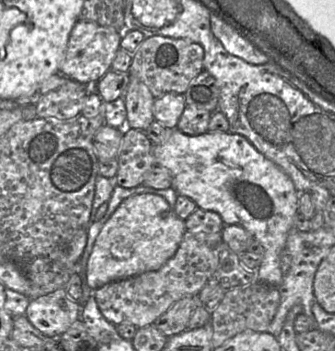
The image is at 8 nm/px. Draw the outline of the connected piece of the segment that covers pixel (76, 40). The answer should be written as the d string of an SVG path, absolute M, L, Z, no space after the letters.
M79 18L70 33L59 73L86 87L94 88L95 91L97 82L111 69L116 53L120 49L122 35L123 33L111 27Z

